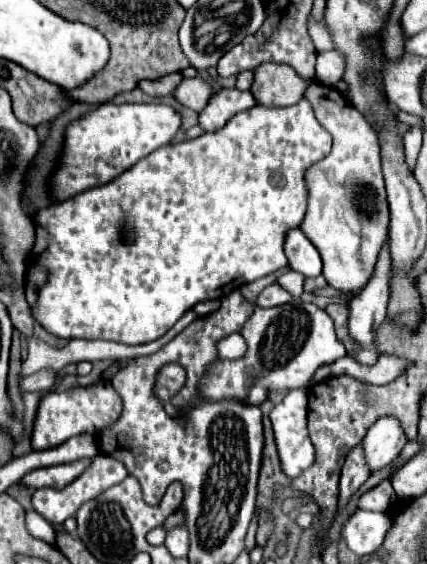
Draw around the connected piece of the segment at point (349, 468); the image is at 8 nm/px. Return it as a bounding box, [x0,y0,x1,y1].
[338,444,370,506]

